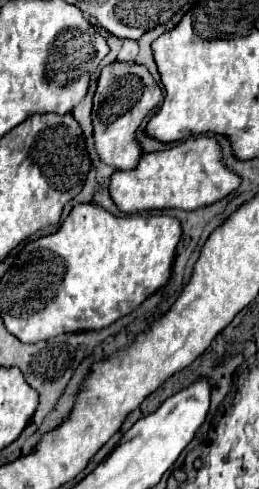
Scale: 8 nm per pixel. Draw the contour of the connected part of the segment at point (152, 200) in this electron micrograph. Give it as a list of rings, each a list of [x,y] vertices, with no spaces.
[[[212,136],[190,138],[162,152],[142,154],[134,170],[116,170],[110,180],[110,196],[114,204],[126,214],[164,208],[198,210],[226,198],[238,188],[240,176],[224,166],[222,146]]]

